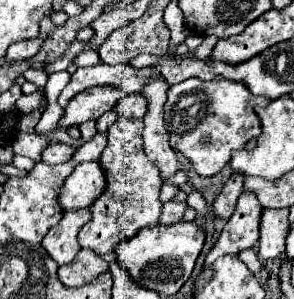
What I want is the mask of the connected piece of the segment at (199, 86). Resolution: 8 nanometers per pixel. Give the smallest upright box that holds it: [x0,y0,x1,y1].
[164,78,270,176]

